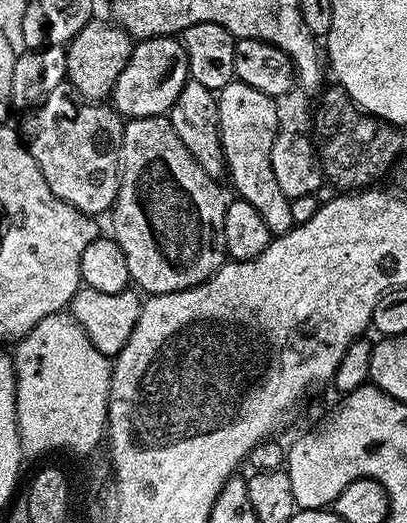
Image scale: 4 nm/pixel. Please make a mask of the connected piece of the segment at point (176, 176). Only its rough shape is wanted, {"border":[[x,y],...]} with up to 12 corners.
{"border":[[168,117],[130,118],[111,236],[130,283],[225,265],[222,183]]}

